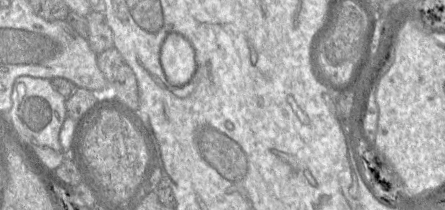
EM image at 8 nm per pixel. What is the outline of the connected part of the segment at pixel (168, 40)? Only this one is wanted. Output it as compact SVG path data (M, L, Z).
M170 33L164 40L160 61L167 80L175 86L182 86L193 77L196 60L190 41L178 33Z

